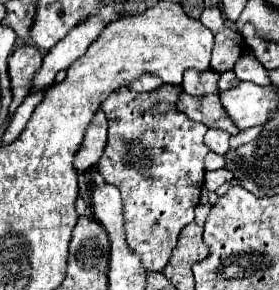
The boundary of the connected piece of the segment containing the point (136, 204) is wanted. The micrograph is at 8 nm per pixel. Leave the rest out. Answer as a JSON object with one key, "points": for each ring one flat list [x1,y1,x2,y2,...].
{"points":[[163,84,159,90,145,94,133,94,133,90,117,90,101,104,101,110,109,120,109,140,97,170,103,174,107,184,119,188,123,196,127,242,131,250,141,256,143,266,149,272,161,272,167,266,179,232,193,222,193,208,199,204,199,192,203,188,203,160,209,152,209,146,203,142,207,126,189,120,183,112,177,110,177,98,181,92,181,86,169,84]]}

